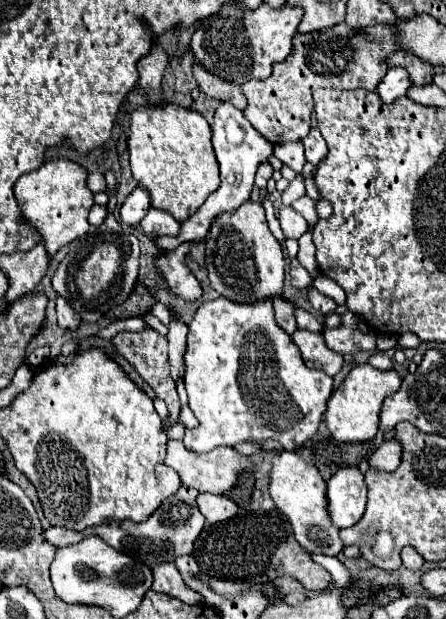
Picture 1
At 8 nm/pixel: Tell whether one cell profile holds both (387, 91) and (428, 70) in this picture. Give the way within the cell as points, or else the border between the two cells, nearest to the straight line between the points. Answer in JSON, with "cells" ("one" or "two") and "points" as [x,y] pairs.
{"cells":"two","points":[[389,68],[395,67],[405,69],[407,76],[410,77],[410,81],[413,84]]}

